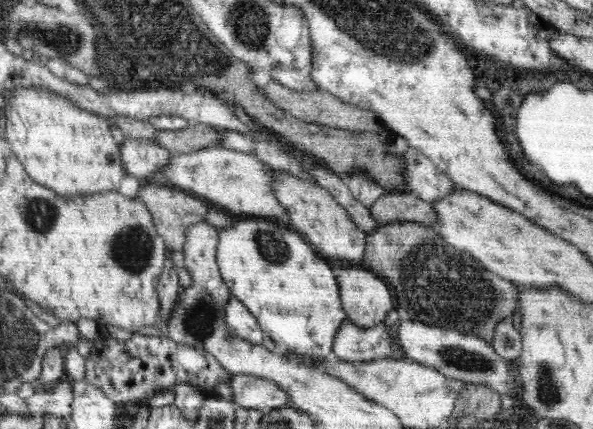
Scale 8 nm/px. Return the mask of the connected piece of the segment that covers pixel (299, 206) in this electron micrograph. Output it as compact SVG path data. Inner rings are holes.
M271 169L271 175L275 195L289 216L286 227L299 233L322 258L363 261L367 233L356 226L346 209L327 190L319 187L316 182L298 179L280 170Z

